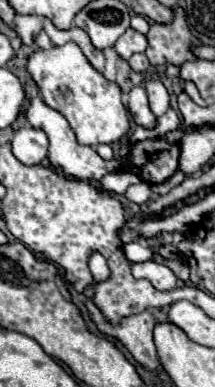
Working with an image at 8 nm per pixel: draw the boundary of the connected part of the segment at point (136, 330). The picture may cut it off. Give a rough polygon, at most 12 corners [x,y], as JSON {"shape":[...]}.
{"shape":[[92,299],[94,323],[116,337],[146,369],[158,367],[152,341],[156,321],[148,311],[112,325]]}

